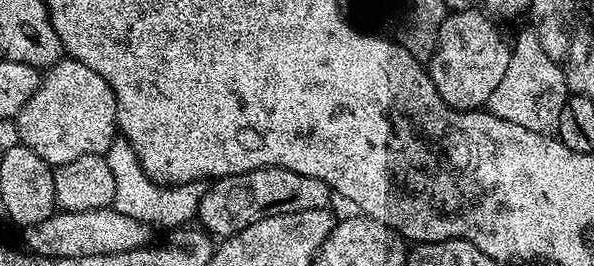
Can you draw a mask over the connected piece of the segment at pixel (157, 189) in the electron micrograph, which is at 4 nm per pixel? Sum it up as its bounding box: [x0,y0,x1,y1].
[104,138,204,229]

